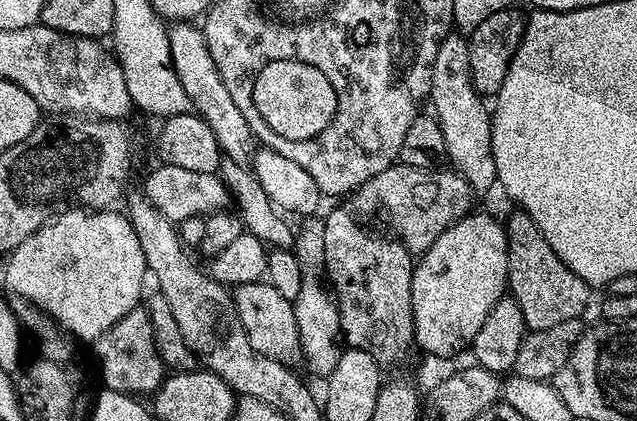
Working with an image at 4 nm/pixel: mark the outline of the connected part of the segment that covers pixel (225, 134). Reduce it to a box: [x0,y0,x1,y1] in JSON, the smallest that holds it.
[167,21,258,165]

